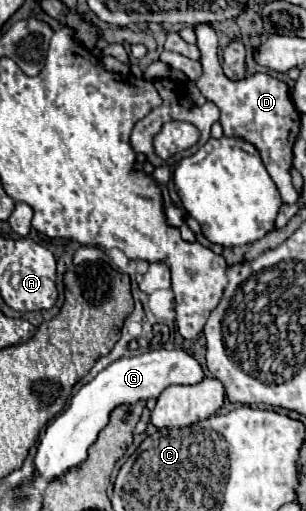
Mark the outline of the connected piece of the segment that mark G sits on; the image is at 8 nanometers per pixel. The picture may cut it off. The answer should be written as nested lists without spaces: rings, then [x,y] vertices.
[[[156,349],[136,357],[122,357],[110,363],[90,383],[82,385],[82,389],[70,399],[66,411],[62,411],[48,423],[32,459],[34,487],[44,487],[60,479],[72,467],[80,465],[88,455],[88,447],[96,441],[98,431],[106,427],[110,411],[118,405],[138,403],[140,399],[148,397],[158,399],[160,393],[170,385],[198,385],[204,381],[204,377],[206,375],[202,365],[182,349]]]

